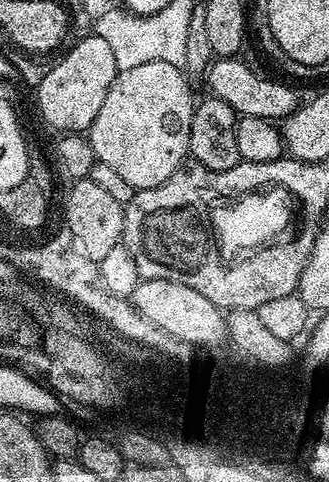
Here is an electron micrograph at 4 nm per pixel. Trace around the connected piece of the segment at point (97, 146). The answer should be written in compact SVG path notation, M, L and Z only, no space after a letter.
M148 62L118 72L112 87L108 87L100 115L90 124L88 140L95 158L108 163L132 183L135 191L164 184L187 160L196 104L189 83L181 68L171 63Z

